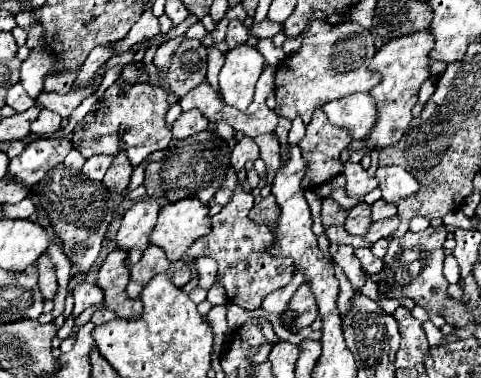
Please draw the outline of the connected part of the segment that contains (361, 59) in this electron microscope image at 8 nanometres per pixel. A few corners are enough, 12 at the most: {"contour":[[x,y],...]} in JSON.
{"contour":[[311,22],[277,66],[275,114],[315,108],[381,80],[359,24]]}

